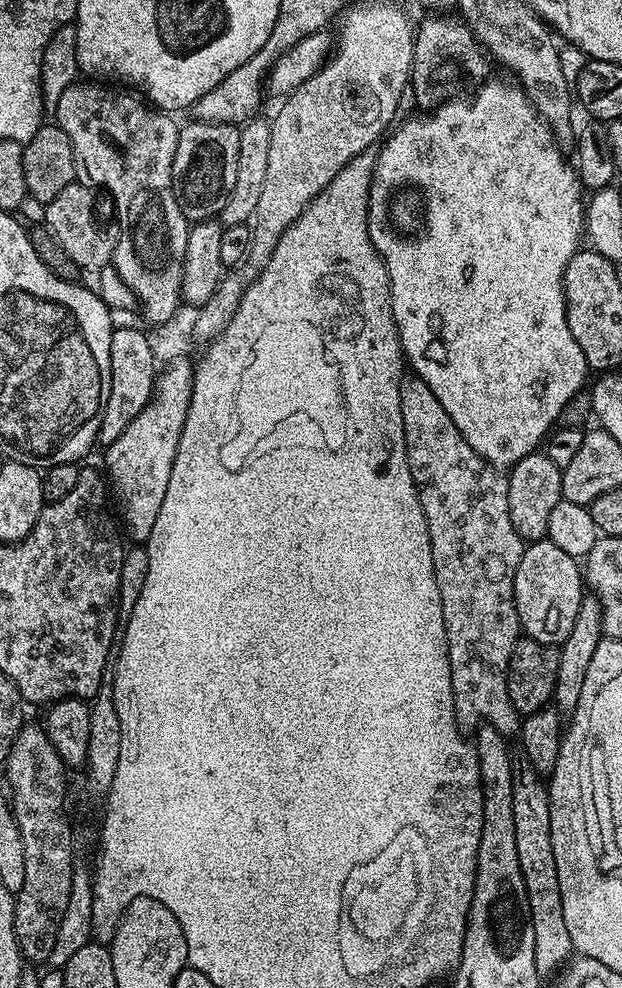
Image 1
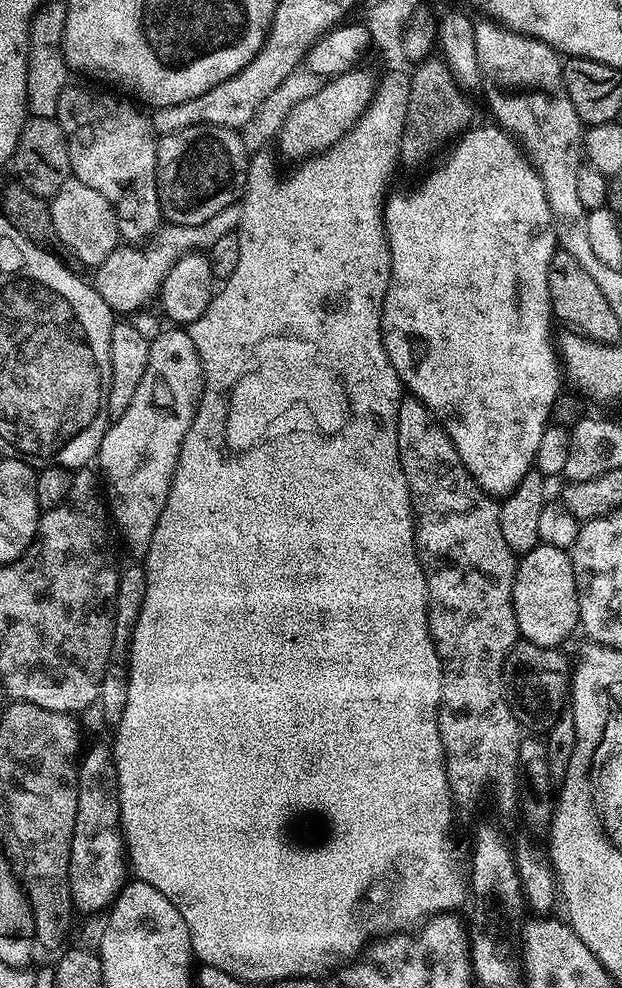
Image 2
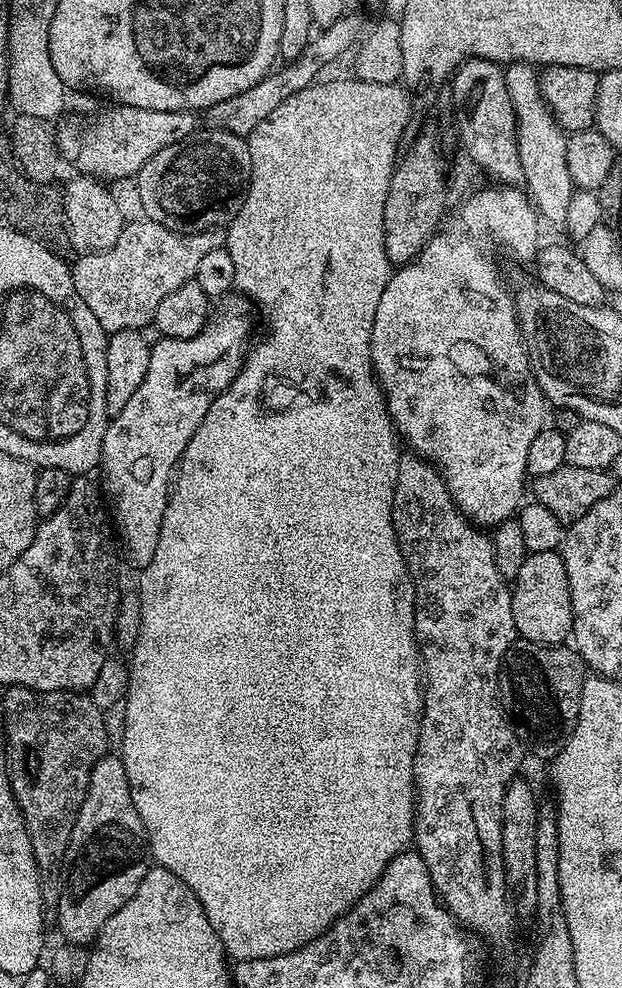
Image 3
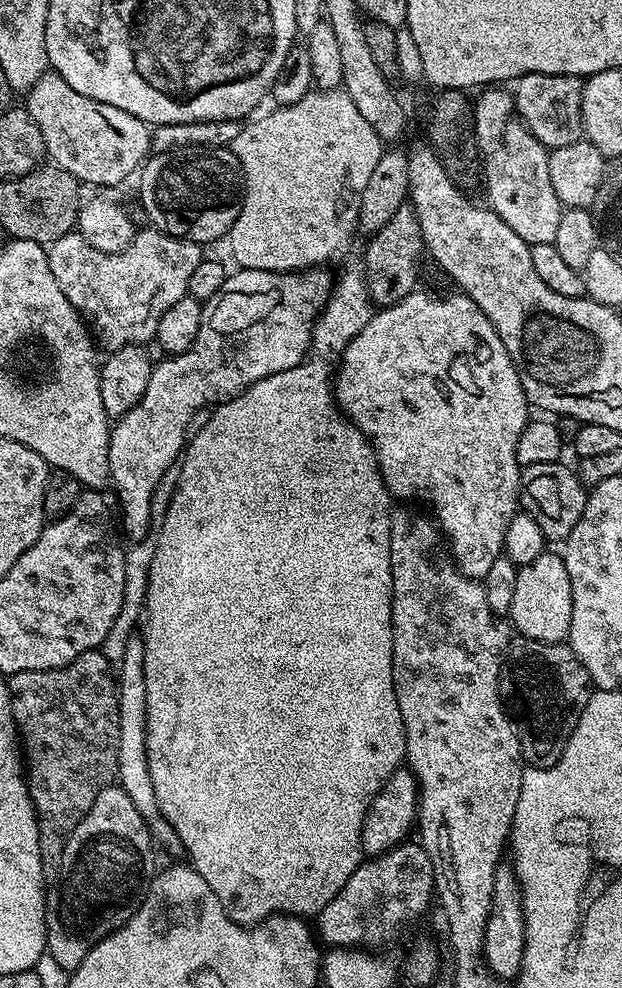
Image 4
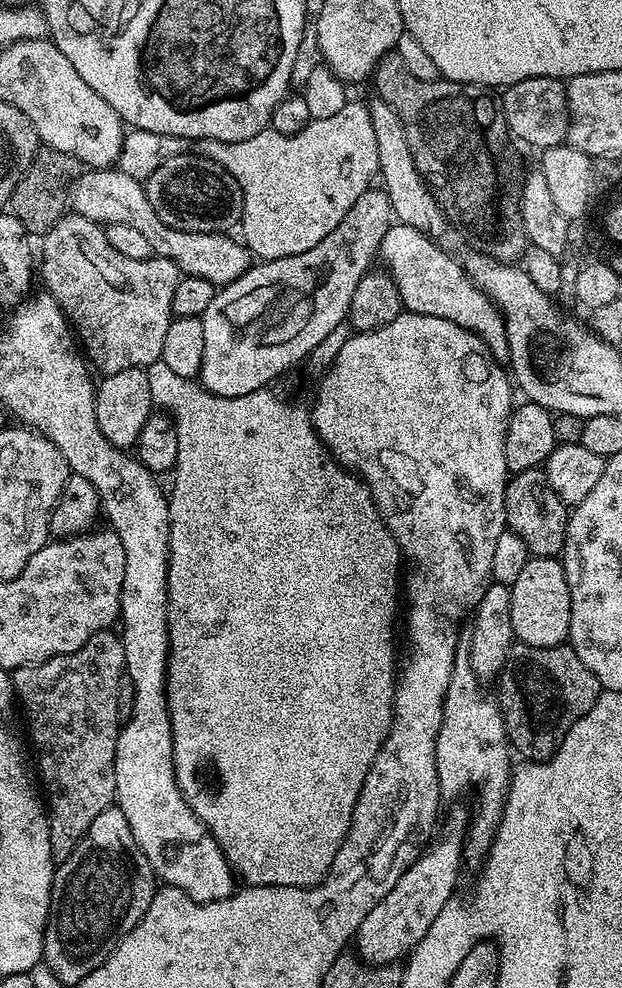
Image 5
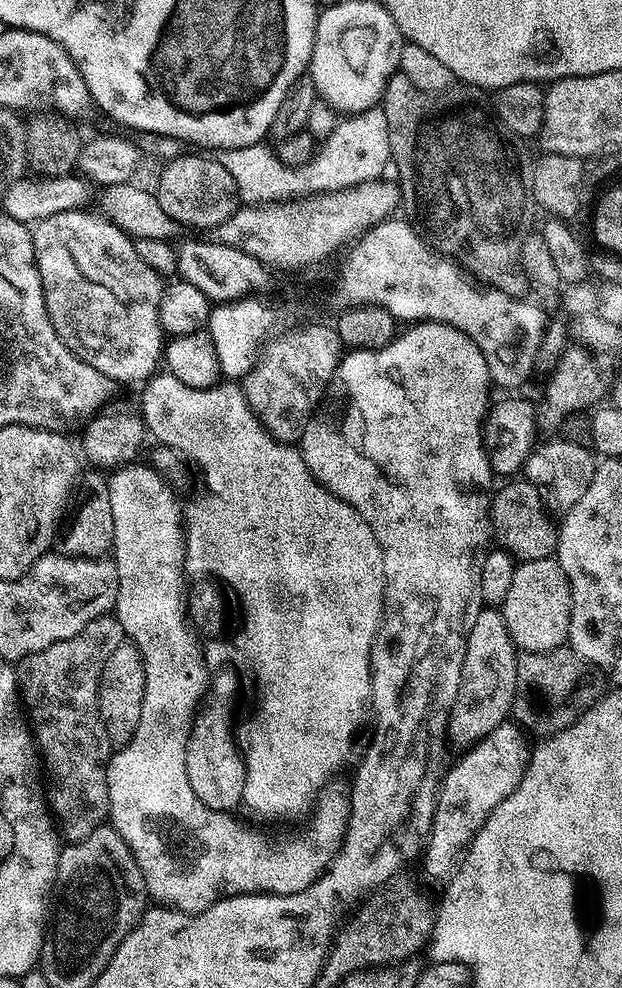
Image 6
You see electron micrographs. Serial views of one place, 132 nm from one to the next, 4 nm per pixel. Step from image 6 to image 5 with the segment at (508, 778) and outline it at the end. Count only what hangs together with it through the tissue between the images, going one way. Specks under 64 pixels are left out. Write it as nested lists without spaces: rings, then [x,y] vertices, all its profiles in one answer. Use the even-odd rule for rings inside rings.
[[[454,809],[445,822],[443,819],[438,835],[429,843],[424,855],[411,864],[402,878],[398,878],[398,886],[394,886],[394,890],[379,900],[366,918],[362,918],[362,926],[358,926],[354,937],[354,948],[356,944],[355,951],[363,963],[379,966],[403,961],[422,938],[426,938],[426,930],[430,930],[434,918],[442,914],[442,906],[453,899],[455,892],[452,891],[456,888],[456,878],[464,860],[464,841],[469,823],[469,809]]]

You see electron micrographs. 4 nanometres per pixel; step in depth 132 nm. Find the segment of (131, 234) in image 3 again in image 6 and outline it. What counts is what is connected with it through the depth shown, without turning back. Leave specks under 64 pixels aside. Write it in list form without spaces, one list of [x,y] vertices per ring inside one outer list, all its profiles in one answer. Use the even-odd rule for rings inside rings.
[[[84,211],[54,214],[39,221],[32,232],[36,269],[40,272],[40,281],[44,287],[48,316],[56,333],[70,351],[82,358],[82,362],[94,366],[94,370],[102,370],[102,374],[116,381],[117,385],[139,385],[157,371],[162,360],[166,334],[160,329],[157,308],[166,284],[154,269],[138,258],[133,237],[126,235],[103,215],[91,216]]]

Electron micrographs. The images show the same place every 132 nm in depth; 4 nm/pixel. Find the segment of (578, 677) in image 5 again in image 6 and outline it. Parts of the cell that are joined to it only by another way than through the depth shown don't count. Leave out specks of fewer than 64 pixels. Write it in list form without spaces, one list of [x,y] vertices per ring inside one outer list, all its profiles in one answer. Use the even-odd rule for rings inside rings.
[[[571,646],[549,652],[520,652],[516,658],[516,693],[511,715],[533,737],[552,736],[593,708],[605,695],[604,684],[606,677],[600,667],[582,658]]]

